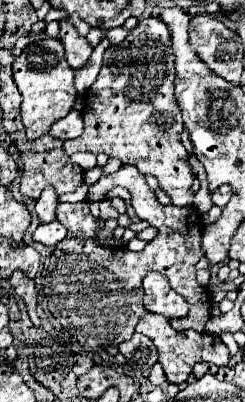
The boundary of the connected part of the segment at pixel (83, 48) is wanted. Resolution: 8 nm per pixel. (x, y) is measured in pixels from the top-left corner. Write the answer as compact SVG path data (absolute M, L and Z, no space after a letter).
M64 16L60 20L60 40L64 44L66 60L68 60L70 68L74 68L74 70L82 68L92 54L92 46L86 42L86 38L78 36L76 28L70 22L70 16Z

